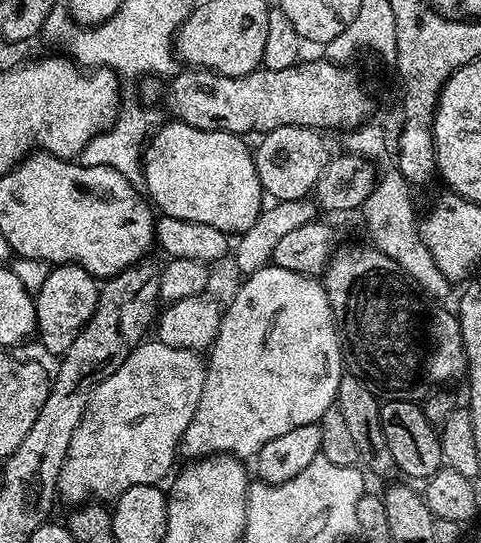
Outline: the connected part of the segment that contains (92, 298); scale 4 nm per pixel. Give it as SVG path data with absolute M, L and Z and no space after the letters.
M56 264L39 292L34 293L36 310L37 339L43 343L47 352L52 352L55 358L62 357L63 353L73 346L73 338L81 334L85 322L93 314L97 306L97 298L101 284L94 276L90 276L84 268L76 264Z

